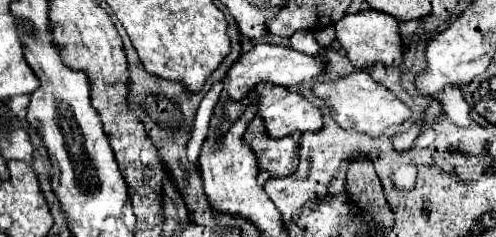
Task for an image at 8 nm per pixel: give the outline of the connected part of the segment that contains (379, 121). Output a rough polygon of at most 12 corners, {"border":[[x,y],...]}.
{"border":[[365,70],[313,84],[341,128],[381,136],[411,116]]}

